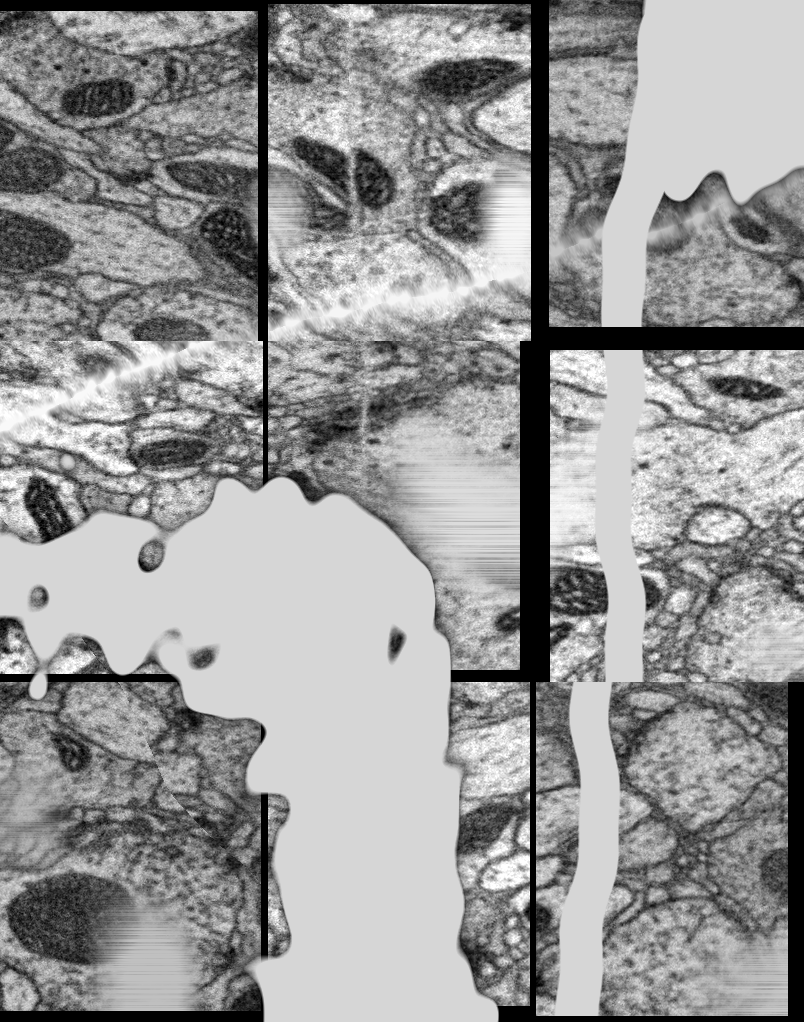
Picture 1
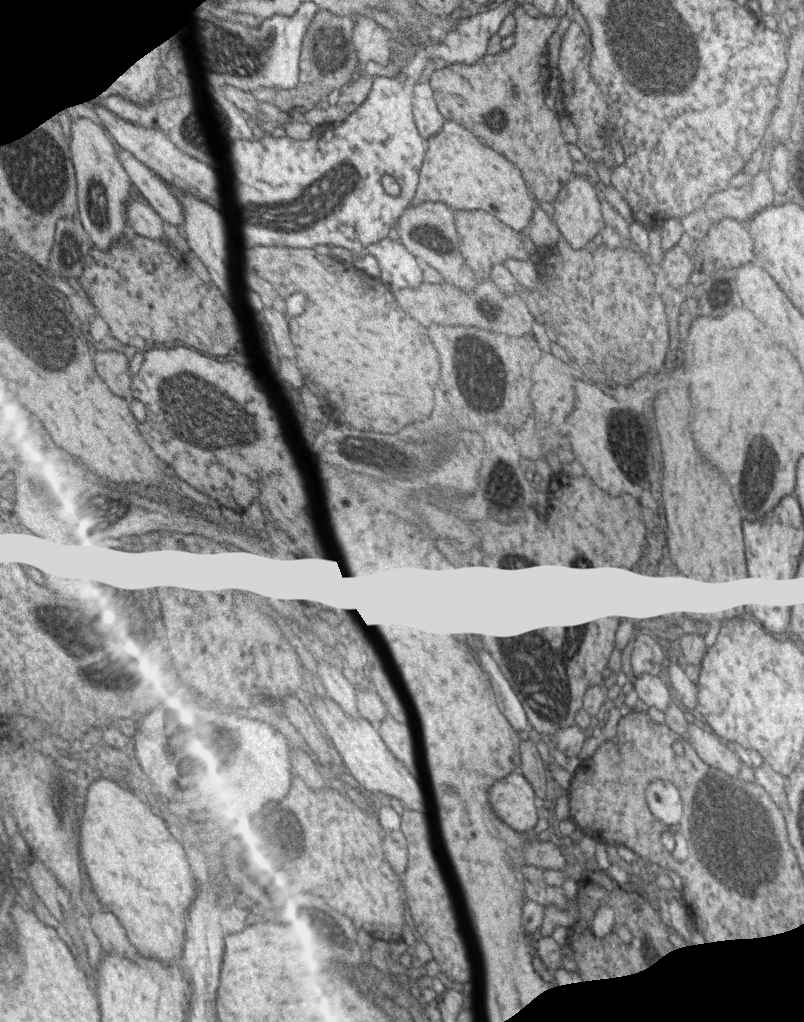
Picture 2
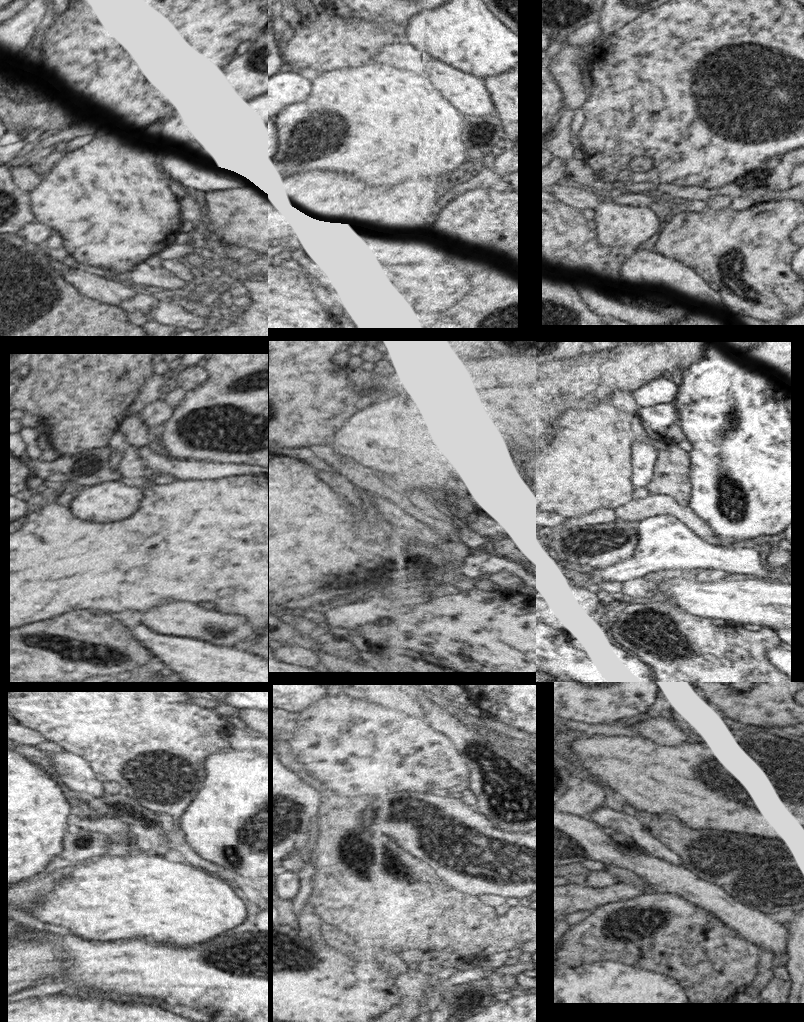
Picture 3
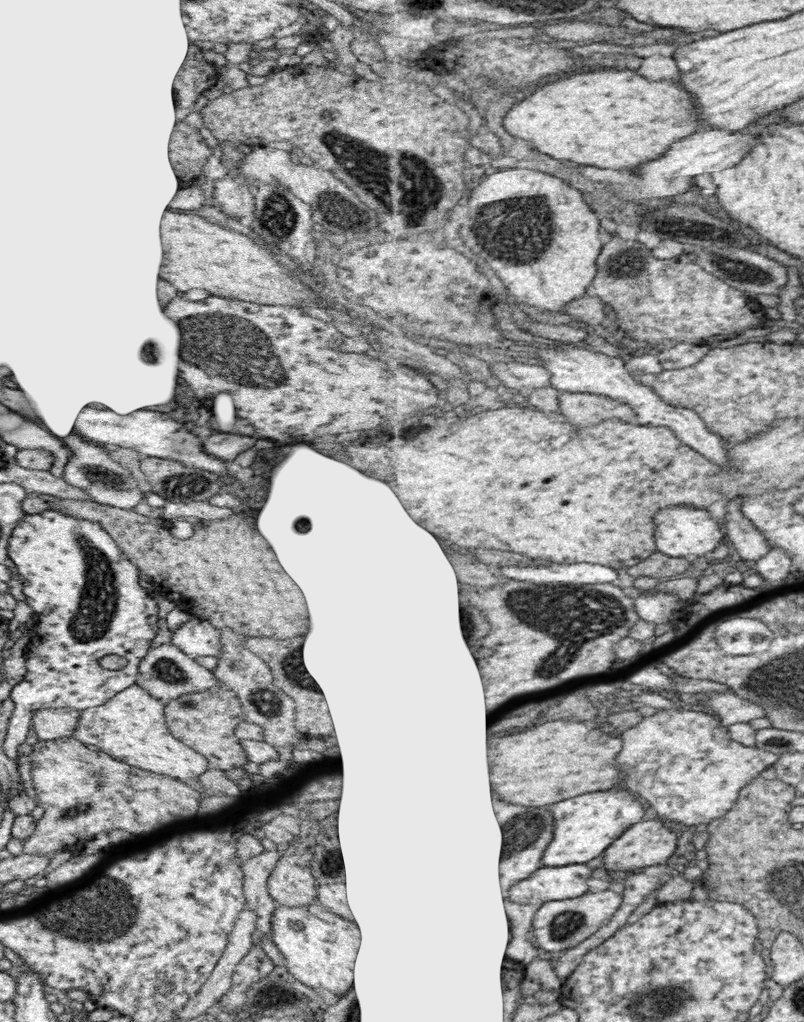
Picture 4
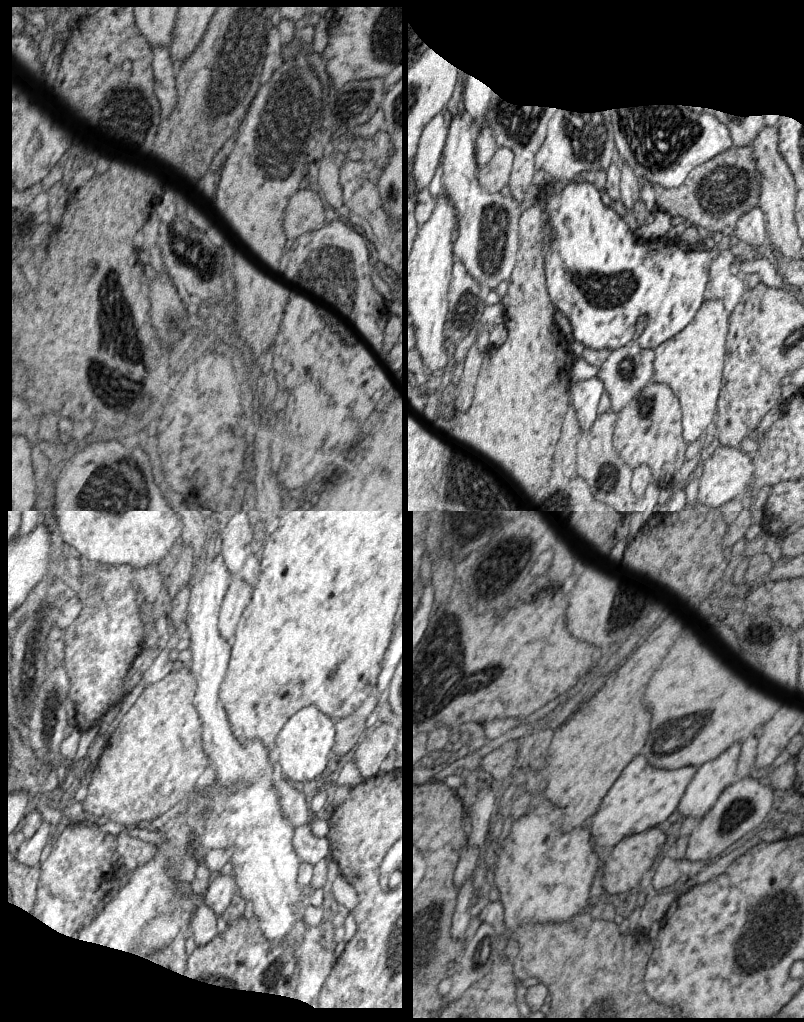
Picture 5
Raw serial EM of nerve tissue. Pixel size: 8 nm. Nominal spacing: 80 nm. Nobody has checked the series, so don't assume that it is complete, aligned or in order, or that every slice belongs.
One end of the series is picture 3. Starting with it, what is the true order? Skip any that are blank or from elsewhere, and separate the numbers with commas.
3, 1, 2, 4, 5

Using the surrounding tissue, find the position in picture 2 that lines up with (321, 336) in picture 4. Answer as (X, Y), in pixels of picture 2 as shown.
(233, 497)

